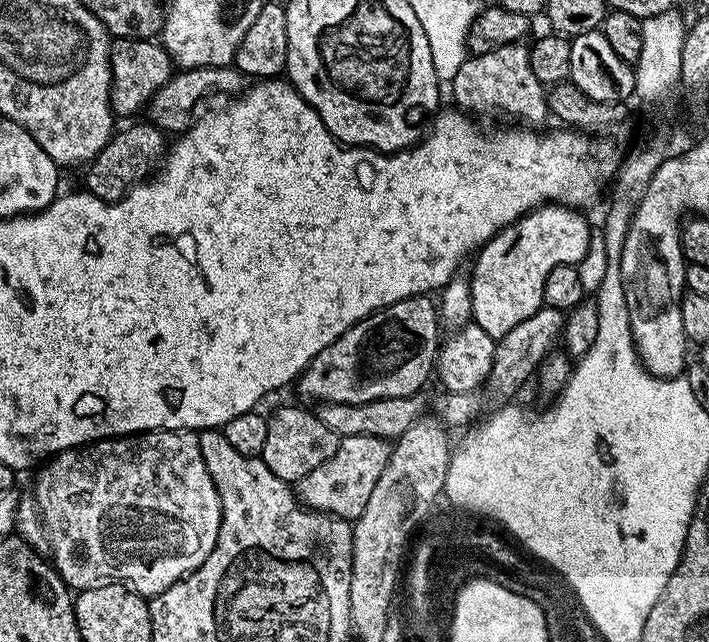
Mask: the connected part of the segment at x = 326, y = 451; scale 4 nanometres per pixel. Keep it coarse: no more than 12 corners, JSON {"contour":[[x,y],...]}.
{"contour":[[315,411],[268,416],[264,464],[301,480],[338,450],[342,437]]}

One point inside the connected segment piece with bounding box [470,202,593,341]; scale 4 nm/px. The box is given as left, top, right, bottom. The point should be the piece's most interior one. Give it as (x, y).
(508, 280)

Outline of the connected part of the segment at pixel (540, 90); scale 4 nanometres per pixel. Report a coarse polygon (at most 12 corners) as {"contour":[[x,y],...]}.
{"contour":[[527,43],[469,55],[450,82],[455,107],[549,119]]}

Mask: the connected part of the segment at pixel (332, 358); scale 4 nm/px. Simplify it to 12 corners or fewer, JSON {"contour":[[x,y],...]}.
{"contour":[[411,296],[334,338],[298,377],[312,402],[417,395],[442,343]]}

